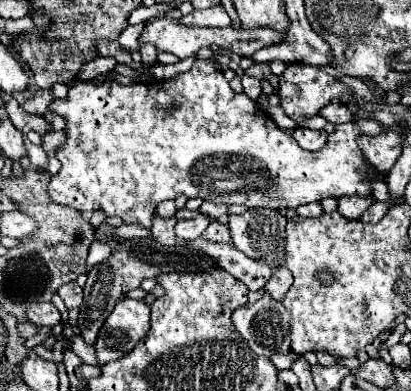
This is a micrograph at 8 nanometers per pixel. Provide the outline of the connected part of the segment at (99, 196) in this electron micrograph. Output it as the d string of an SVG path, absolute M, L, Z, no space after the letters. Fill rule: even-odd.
M195 59L187 73L149 83L75 83L69 87L69 97L53 99L49 109L67 119L67 141L55 149L63 167L57 177L51 177L51 199L81 213L103 209L107 215L119 215L125 223L151 227L155 205L163 199L175 199L179 193L187 195L187 199L199 197L203 201L245 205L251 209L291 209L325 197L371 197L371 183L381 177L357 145L363 131L355 123L335 125L323 149L305 151L291 135L277 129L255 101L245 93L233 93L223 71L211 59ZM169 103L179 107L173 107L171 115L165 115Z

